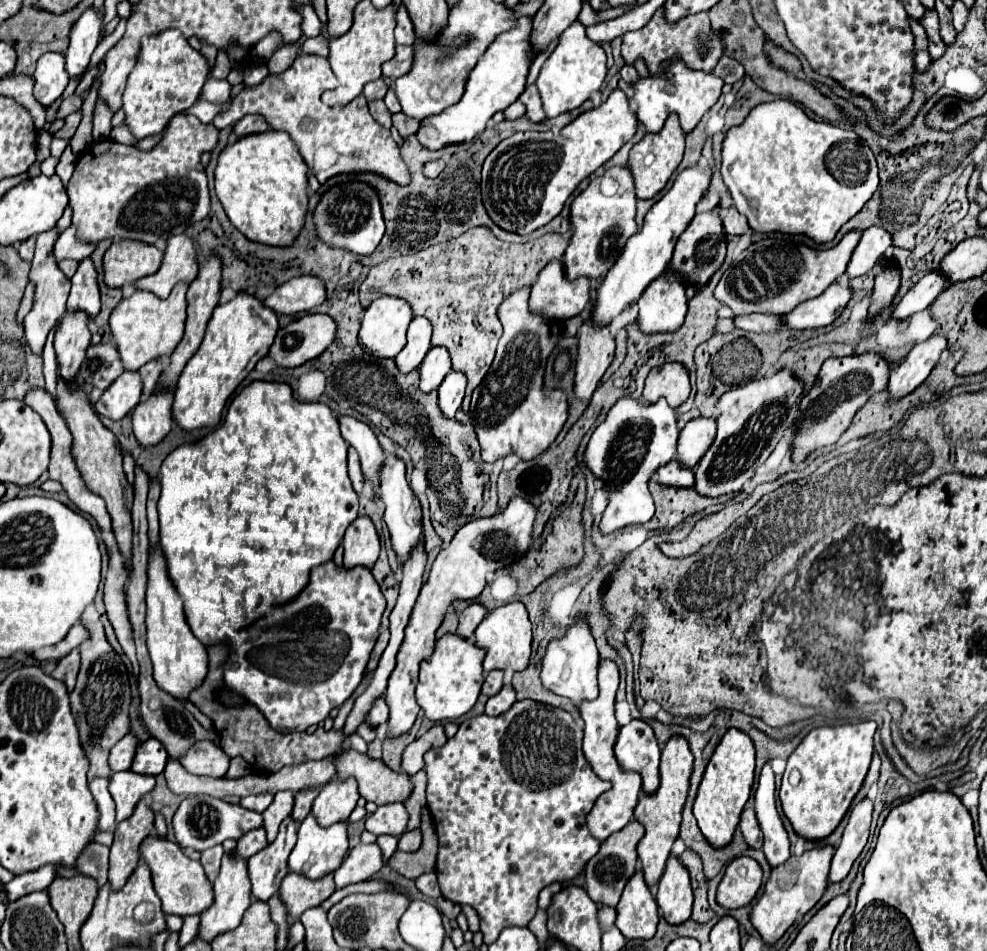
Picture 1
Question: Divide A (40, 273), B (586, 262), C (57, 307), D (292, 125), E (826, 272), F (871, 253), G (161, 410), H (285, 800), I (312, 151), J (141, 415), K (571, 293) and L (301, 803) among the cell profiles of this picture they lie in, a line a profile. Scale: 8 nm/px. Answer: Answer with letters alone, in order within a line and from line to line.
A C
B
D I
E
F
G J
H
K
L

